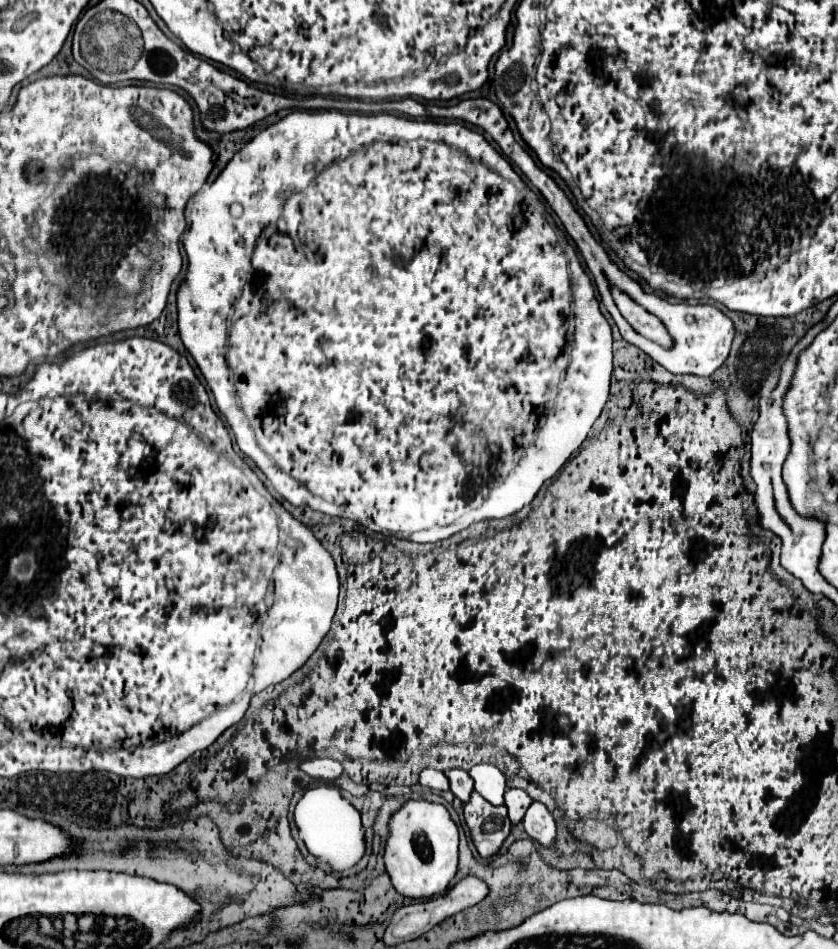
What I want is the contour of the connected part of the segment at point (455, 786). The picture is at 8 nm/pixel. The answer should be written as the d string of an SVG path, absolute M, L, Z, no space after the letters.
M447 770L445 774L449 776L451 792L453 792L463 804L469 802L471 792L473 792L473 780L471 780L471 776L469 776L465 770Z

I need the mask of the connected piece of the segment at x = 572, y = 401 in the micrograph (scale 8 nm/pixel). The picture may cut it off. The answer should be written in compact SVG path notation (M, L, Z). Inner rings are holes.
M295 110L247 142L231 158L217 180L189 200L186 215L190 224L183 246L189 258L189 268L185 282L177 292L181 340L203 372L217 408L231 426L241 452L257 464L273 488L293 506L349 518L383 536L435 543L475 522L505 518L527 506L543 482L553 478L583 444L609 398L613 372L611 326L599 310L591 278L581 265L575 248L557 227L537 192L521 180L513 166L479 132L461 124L411 120L388 113ZM233 308L235 312L227 336L227 316Z

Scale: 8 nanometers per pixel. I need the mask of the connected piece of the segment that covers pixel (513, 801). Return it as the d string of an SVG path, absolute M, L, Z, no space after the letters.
M509 788L505 794L505 806L509 808L509 820L513 824L519 824L527 812L527 808L531 806L531 798L527 796L527 792L519 790L519 788Z

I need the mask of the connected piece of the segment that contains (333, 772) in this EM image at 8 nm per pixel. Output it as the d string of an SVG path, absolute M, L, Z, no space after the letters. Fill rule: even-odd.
M313 758L301 764L301 770L305 770L311 778L323 780L323 782L333 782L339 776L343 776L343 764L331 758Z

